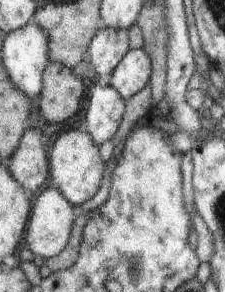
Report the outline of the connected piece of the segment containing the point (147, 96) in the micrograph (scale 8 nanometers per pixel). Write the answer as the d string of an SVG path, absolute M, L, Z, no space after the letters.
M150 82L136 93L132 95L126 102L126 110L124 111L119 129L115 132L112 140L119 147L123 147L123 141L135 127L135 123L143 116L150 116L153 110L153 99L151 98Z

